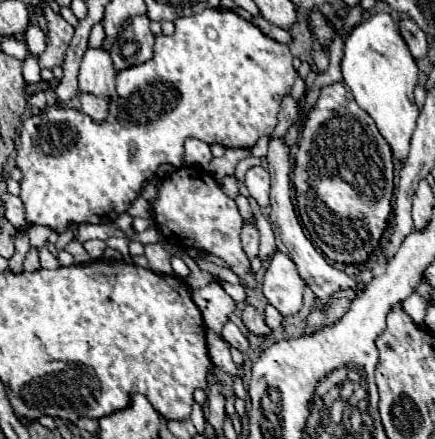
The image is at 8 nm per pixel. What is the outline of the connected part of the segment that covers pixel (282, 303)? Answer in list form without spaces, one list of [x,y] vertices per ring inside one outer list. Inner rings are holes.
[[[274,252],[264,274],[262,292],[272,306],[284,316],[296,314],[302,308],[304,280],[298,276],[294,262],[284,252]]]

